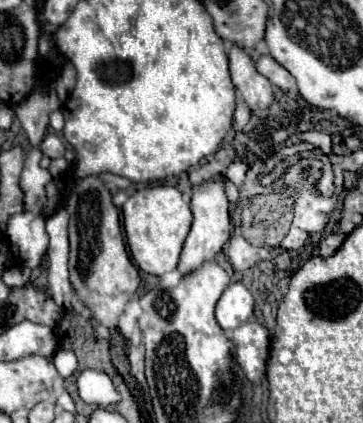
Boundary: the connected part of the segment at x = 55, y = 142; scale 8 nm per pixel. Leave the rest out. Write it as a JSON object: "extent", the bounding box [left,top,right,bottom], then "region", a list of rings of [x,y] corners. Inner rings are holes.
{"extent":[40,133,66,159],"region":[[[48,133],[48,135],[42,139],[42,143],[40,143],[40,151],[42,151],[44,155],[48,155],[50,159],[58,159],[58,157],[64,157],[66,147],[64,147],[64,143],[60,141],[60,137],[56,137],[54,133]]]}

